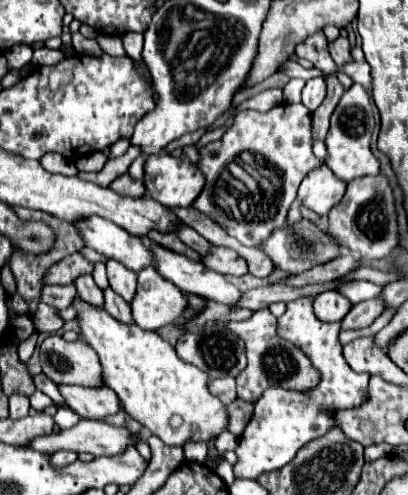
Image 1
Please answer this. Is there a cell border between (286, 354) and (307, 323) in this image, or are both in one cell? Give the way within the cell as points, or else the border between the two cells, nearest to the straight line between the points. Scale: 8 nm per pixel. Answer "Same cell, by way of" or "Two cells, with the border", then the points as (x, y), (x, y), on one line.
Two cells, with the border (321, 374), (319, 369), (316, 369), (316, 366), (310, 361), (309, 356), (299, 347), (279, 336), (277, 332), (277, 318)

